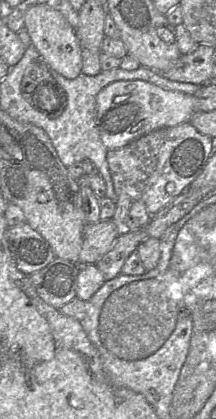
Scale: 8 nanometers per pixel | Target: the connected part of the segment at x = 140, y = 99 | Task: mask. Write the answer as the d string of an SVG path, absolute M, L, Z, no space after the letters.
M142 80L116 81L96 97L96 124L102 143L116 150L155 130L188 123L196 112L192 95L160 88Z

